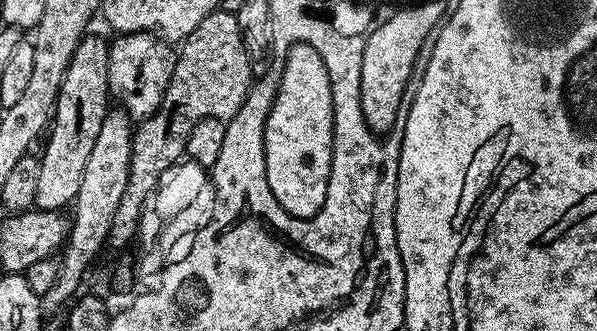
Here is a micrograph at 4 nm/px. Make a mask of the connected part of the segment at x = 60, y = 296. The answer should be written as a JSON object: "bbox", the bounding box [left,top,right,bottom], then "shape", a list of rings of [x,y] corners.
{"bbox":[44,108,133,309],"shape":[[[122,108],[111,109],[100,126],[91,157],[84,166],[84,180],[80,182],[74,216],[70,220],[70,234],[60,254],[60,271],[52,290],[48,290],[44,297],[47,309],[58,308],[62,303],[65,305],[79,291],[77,288],[82,284],[82,275],[89,270],[102,246],[107,245],[112,218],[116,218],[116,210],[120,206],[120,198],[124,198],[128,182],[133,129],[133,121]]]}

